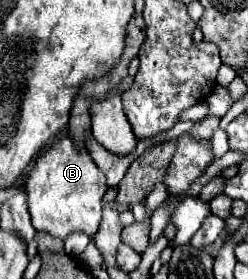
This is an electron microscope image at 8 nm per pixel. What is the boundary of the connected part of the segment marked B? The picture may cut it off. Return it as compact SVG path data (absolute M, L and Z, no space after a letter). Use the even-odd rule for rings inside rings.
M71 135L57 139L35 159L25 189L31 221L37 231L45 231L61 239L65 239L71 231L95 235L101 223L101 197L107 191L105 173L95 165L83 145L77 147Z

